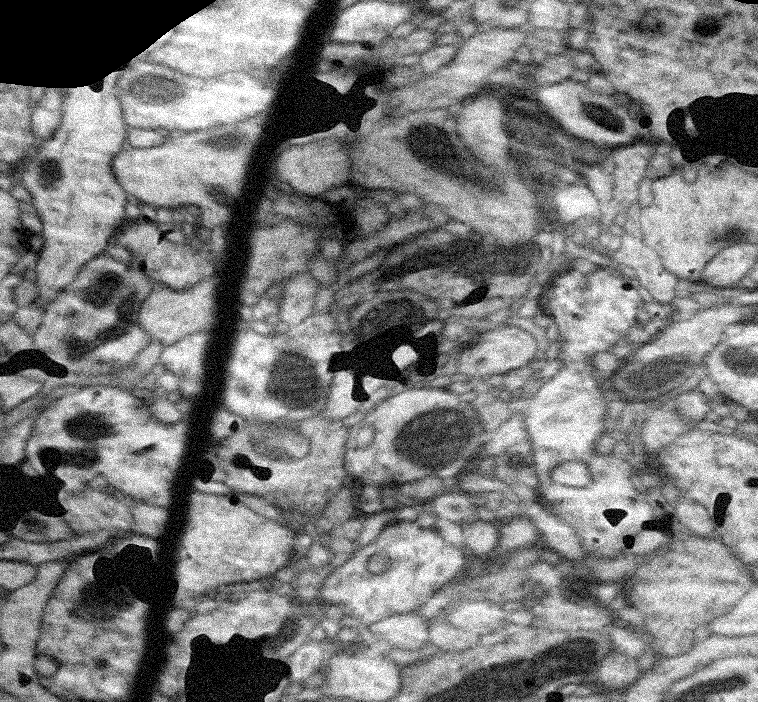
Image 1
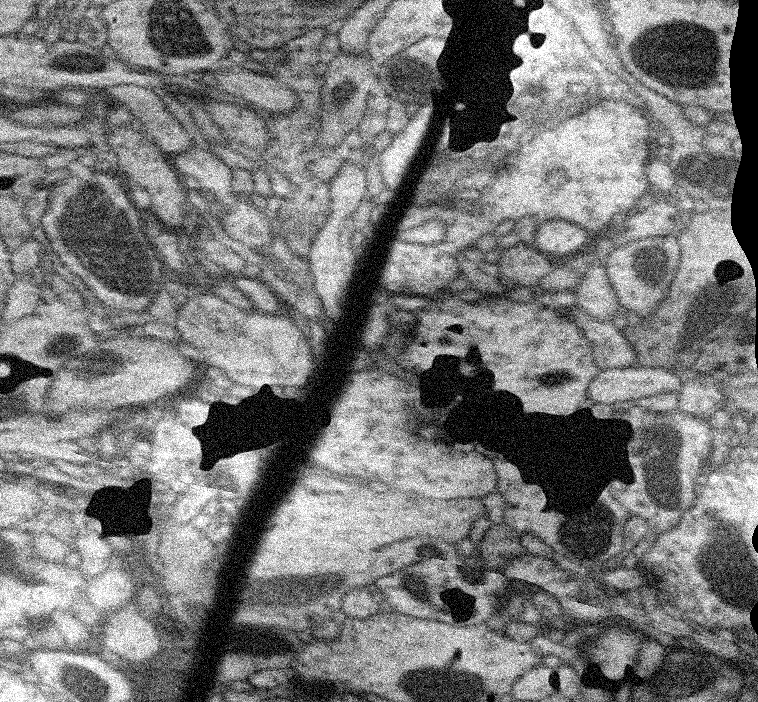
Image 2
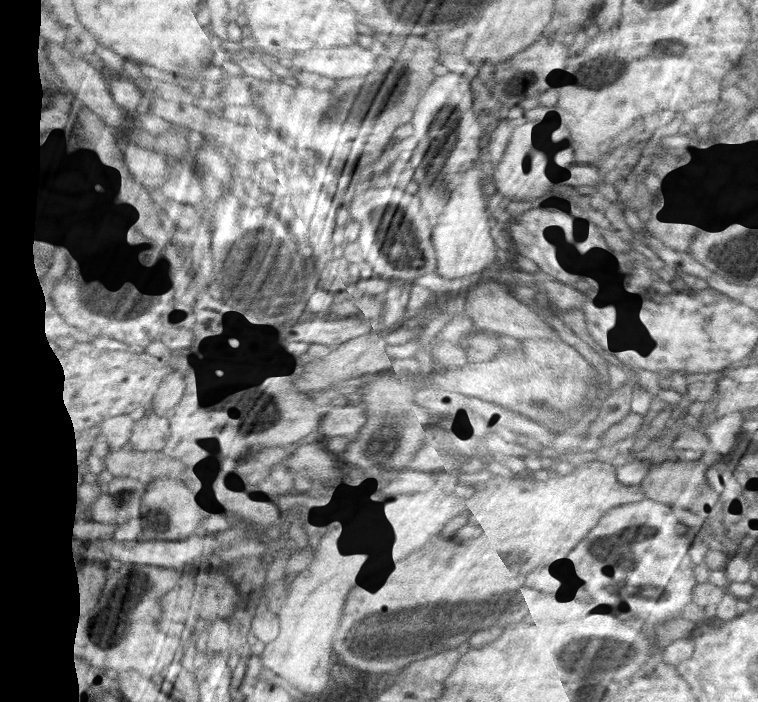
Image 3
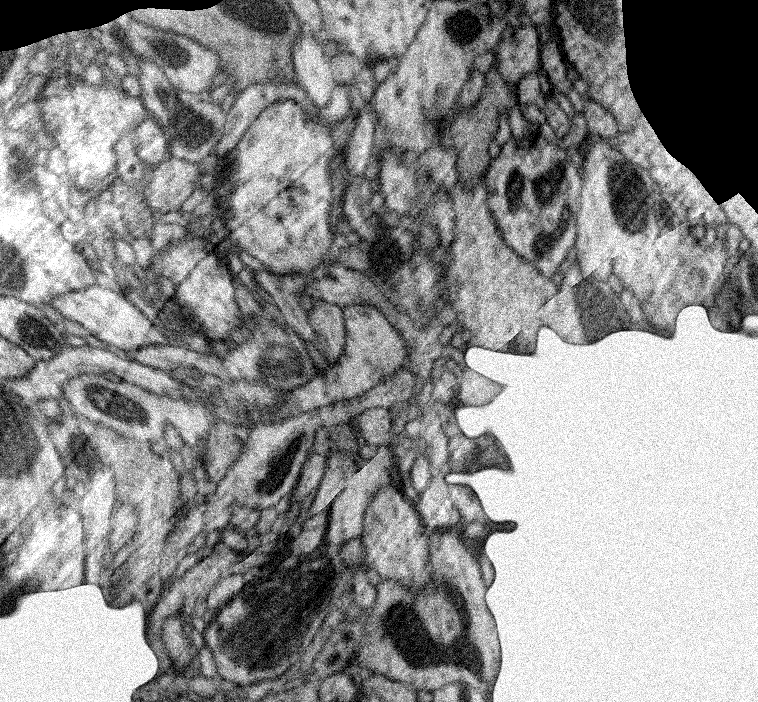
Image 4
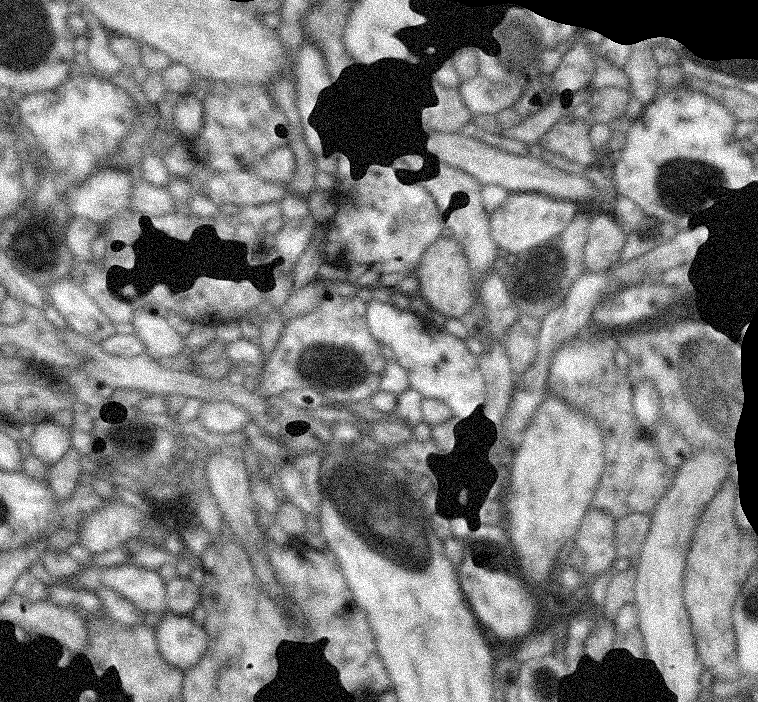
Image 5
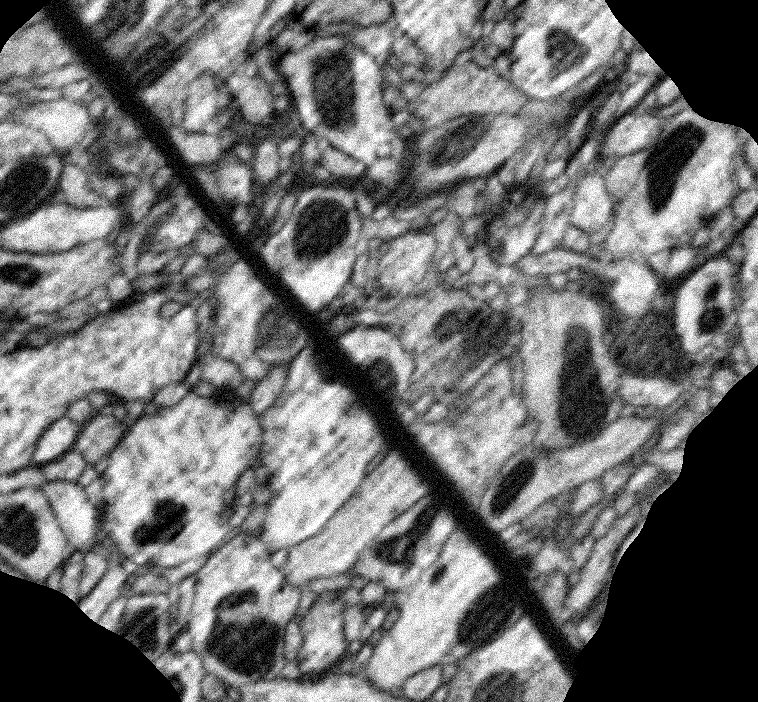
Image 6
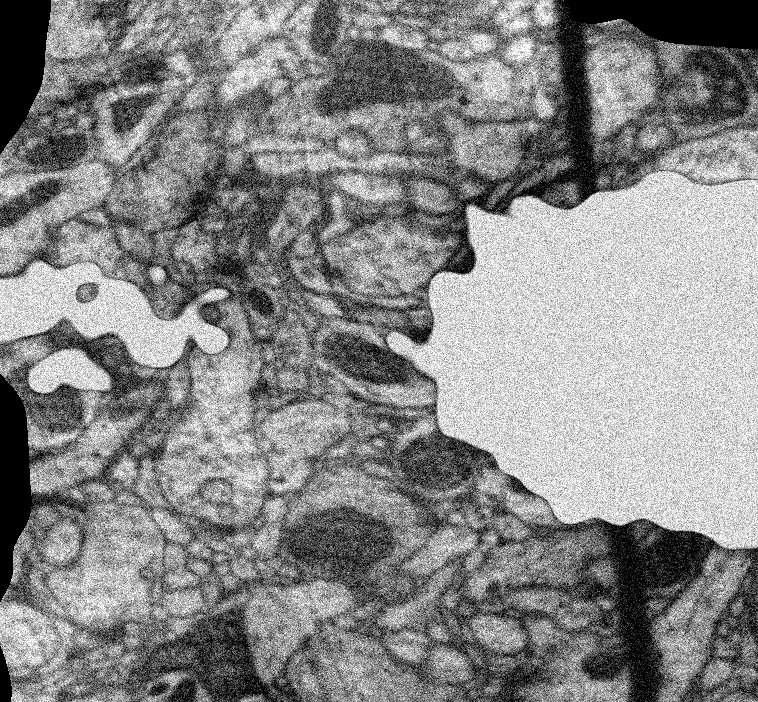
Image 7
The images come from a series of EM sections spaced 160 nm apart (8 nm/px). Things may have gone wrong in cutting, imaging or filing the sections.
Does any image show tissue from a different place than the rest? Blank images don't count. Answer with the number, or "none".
5

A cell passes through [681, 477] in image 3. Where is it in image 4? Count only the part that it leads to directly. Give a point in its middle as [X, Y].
[471, 134]

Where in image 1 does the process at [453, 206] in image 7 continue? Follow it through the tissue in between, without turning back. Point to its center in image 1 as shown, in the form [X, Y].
[405, 630]

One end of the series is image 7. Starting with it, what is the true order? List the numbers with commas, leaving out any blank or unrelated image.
7, 1, 6, 2, 4, 3

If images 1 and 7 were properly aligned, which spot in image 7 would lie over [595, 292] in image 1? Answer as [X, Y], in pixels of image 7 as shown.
[208, 488]

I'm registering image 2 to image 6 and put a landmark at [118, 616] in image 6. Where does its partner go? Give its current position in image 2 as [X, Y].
[643, 409]

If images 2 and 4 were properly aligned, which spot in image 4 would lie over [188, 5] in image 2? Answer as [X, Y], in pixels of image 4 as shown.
[17, 574]

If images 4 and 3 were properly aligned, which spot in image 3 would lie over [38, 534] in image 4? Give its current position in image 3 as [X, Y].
[339, 7]

